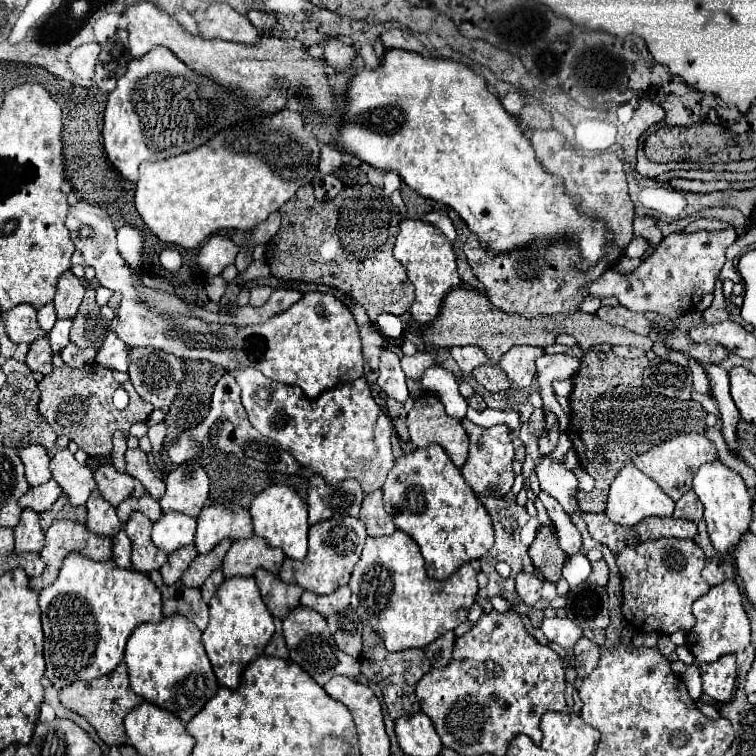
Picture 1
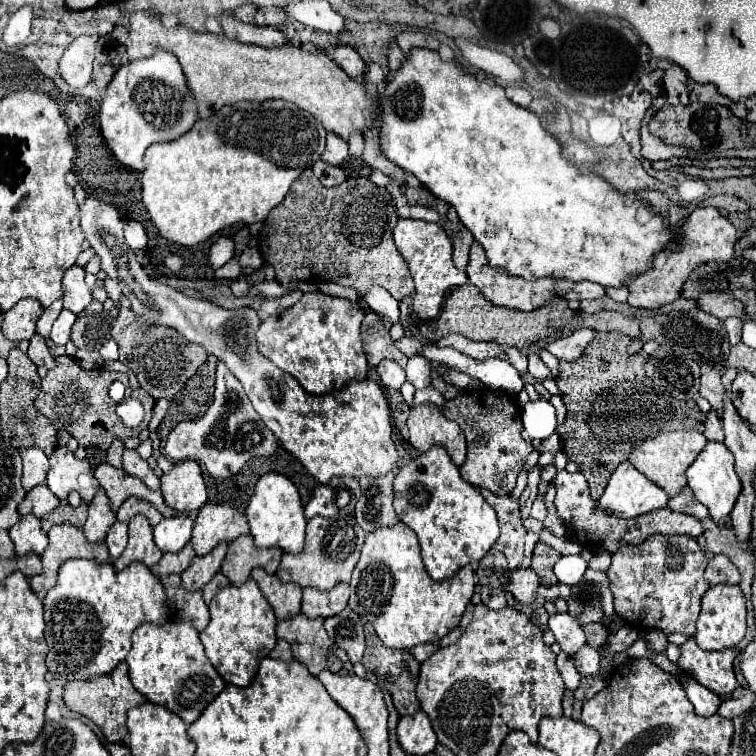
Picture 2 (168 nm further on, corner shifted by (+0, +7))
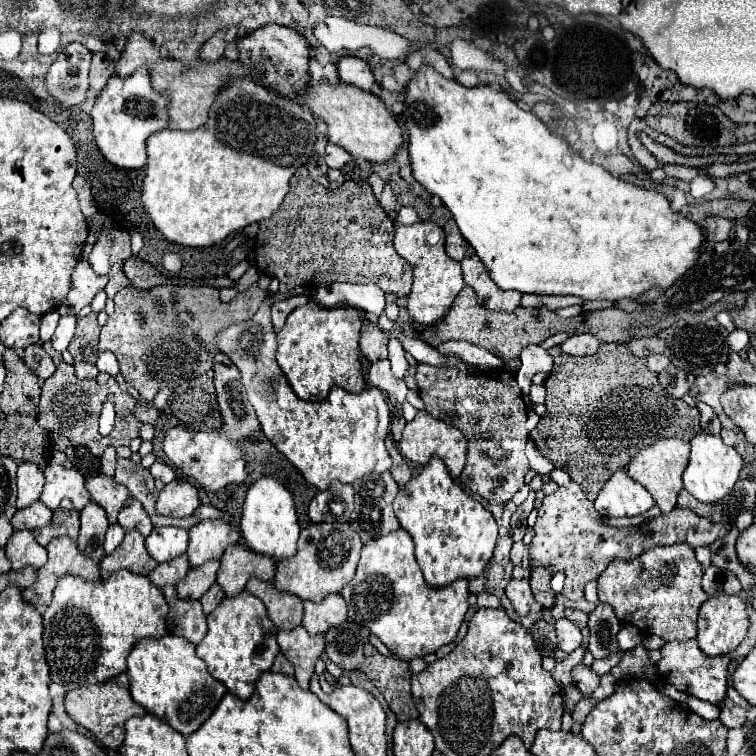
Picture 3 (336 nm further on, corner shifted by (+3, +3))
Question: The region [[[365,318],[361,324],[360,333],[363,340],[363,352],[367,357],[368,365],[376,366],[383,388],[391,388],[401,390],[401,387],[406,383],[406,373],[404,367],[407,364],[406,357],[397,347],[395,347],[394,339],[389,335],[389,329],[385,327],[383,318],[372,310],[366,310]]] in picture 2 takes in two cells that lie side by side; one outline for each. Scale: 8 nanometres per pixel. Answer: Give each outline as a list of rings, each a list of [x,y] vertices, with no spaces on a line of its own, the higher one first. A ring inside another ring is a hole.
[[[367,309],[364,317],[360,333],[368,365],[377,366],[381,361],[392,360],[404,368],[408,357],[395,347],[394,339],[390,337],[390,330],[385,327],[382,316]]]
[[[384,360],[376,366],[383,388],[401,390],[406,383],[406,373],[396,361]]]

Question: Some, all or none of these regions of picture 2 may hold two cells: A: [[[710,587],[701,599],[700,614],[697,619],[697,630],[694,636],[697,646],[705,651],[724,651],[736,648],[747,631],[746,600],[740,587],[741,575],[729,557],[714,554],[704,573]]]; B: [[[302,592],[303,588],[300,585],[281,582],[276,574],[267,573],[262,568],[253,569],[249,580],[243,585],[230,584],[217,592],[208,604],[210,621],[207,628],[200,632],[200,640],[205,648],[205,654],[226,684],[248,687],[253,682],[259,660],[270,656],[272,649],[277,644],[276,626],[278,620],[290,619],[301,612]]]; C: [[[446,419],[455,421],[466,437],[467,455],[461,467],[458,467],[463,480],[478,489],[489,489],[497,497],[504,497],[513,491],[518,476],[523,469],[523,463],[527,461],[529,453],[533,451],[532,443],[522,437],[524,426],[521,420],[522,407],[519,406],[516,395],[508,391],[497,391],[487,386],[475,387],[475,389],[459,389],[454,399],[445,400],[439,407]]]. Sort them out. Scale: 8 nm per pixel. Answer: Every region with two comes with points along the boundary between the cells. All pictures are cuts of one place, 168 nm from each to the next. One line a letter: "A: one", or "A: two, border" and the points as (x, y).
A: two, border (739, 584), (729, 585), (721, 583), (710, 586)
B: two, border (250, 578), (256, 582), (256, 585), (278, 619)
C: one

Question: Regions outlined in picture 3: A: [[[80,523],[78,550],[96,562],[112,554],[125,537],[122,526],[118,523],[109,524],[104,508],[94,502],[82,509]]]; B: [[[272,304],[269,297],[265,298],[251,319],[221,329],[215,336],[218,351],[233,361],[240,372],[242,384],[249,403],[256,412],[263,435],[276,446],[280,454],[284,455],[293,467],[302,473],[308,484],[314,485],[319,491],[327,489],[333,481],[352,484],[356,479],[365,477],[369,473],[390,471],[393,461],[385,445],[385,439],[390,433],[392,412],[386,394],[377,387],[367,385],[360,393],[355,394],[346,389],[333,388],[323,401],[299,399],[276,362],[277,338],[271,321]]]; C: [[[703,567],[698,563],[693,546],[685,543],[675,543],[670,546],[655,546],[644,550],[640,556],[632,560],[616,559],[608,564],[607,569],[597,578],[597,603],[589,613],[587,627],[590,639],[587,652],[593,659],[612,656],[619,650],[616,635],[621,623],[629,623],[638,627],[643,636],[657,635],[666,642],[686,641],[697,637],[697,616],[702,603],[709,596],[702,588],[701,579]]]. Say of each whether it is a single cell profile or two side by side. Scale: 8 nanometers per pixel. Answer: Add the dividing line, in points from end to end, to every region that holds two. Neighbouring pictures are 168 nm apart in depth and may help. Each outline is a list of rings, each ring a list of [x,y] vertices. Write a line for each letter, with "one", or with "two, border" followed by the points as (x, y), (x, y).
A: two, border (109, 524), (102, 543), (105, 555)
B: one
C: two, border (599, 599), (602, 603), (608, 604), (613, 609), (615, 616), (621, 622)

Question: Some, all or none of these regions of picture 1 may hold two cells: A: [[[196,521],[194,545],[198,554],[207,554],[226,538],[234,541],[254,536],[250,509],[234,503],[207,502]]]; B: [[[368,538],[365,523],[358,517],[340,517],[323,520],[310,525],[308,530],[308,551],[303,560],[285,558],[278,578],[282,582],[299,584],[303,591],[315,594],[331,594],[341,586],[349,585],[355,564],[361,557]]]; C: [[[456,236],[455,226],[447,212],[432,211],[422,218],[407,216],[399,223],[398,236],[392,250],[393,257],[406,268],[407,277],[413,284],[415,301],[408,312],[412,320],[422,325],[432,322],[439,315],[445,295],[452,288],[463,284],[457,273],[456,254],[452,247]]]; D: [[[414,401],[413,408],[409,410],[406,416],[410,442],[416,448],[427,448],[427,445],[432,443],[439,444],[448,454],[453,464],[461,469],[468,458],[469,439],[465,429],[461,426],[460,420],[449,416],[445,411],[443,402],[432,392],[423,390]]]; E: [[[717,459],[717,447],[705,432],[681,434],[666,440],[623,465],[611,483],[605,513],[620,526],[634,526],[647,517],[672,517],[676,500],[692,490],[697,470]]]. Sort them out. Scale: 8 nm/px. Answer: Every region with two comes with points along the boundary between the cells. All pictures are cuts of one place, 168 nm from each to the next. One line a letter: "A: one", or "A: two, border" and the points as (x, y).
A: one
B: one
C: two, border (420, 218), (432, 223), (451, 243)
D: one
E: two, border (631, 463), (648, 475), (675, 501)

